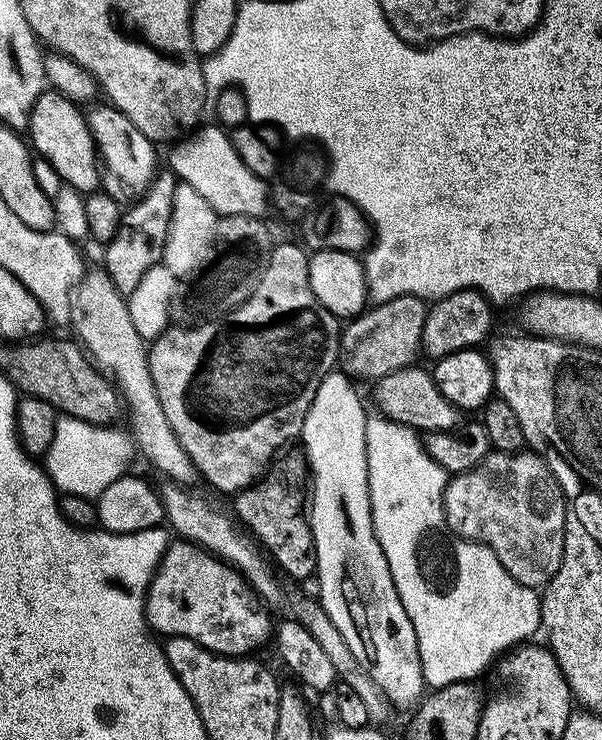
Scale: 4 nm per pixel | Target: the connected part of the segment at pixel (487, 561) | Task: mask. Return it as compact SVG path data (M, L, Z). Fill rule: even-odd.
M379 414L368 417L366 424L366 454L367 454L367 480L371 490L371 516L374 522L375 536L378 538L382 552L386 554L387 565L390 566L391 578L394 580L395 589L398 590L399 600L402 606L406 606L406 614L414 626L414 634L418 642L418 654L420 665L424 671L424 683L429 689L446 687L447 684L475 681L476 675L484 667L491 665L501 654L533 639L537 631L541 631L540 623L540 596L537 589L522 586L508 571L498 562L498 558L484 544L476 544L472 540L461 538L445 520L444 492L448 481L448 473L440 464L434 462L423 448L423 441L416 430L408 428L404 424L394 423Z

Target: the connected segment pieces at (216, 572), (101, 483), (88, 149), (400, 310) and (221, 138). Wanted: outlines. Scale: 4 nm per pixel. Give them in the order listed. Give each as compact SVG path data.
M179 538L173 539L168 549L164 551L156 574L148 585L148 595L144 598L144 618L153 633L161 632L161 637L164 638L169 636L190 638L220 656L244 658L255 653L252 651L262 647L267 640L269 643L274 632L274 620L268 615L269 609L236 569L216 556L211 556L205 548Z
M61 415L57 419L54 442L50 442L50 450L42 460L48 477L61 493L99 498L110 482L129 471L128 463L134 457L134 445L131 435L118 429L116 426L91 424L73 416Z
M46 90L34 102L32 113L28 119L26 129L27 139L30 141L31 147L34 149L35 155L39 159L50 162L50 166L54 166L54 170L58 170L61 181L65 185L73 187L78 193L87 194L97 191L102 184L102 165L98 159L96 143L92 137L92 131L88 125L85 113L79 112L77 105L66 99L62 93L55 90Z
M399 296L398 298L390 298L381 304L373 303L371 307L361 312L359 316L351 317L343 325L340 334L339 367L349 377L355 378L357 381L369 380L369 382L375 382L386 374L394 374L394 370L402 370L415 365L417 363L416 355L419 357L422 352L420 347L422 328L426 326L428 309L429 305L423 296Z
M197 127L171 145L172 153L168 156L167 167L176 175L179 183L194 186L194 190L198 190L198 194L210 202L217 217L267 217L267 212L270 212L269 185L261 177L246 170L246 162L238 158L238 150L234 150L231 135L223 127L204 127Z

